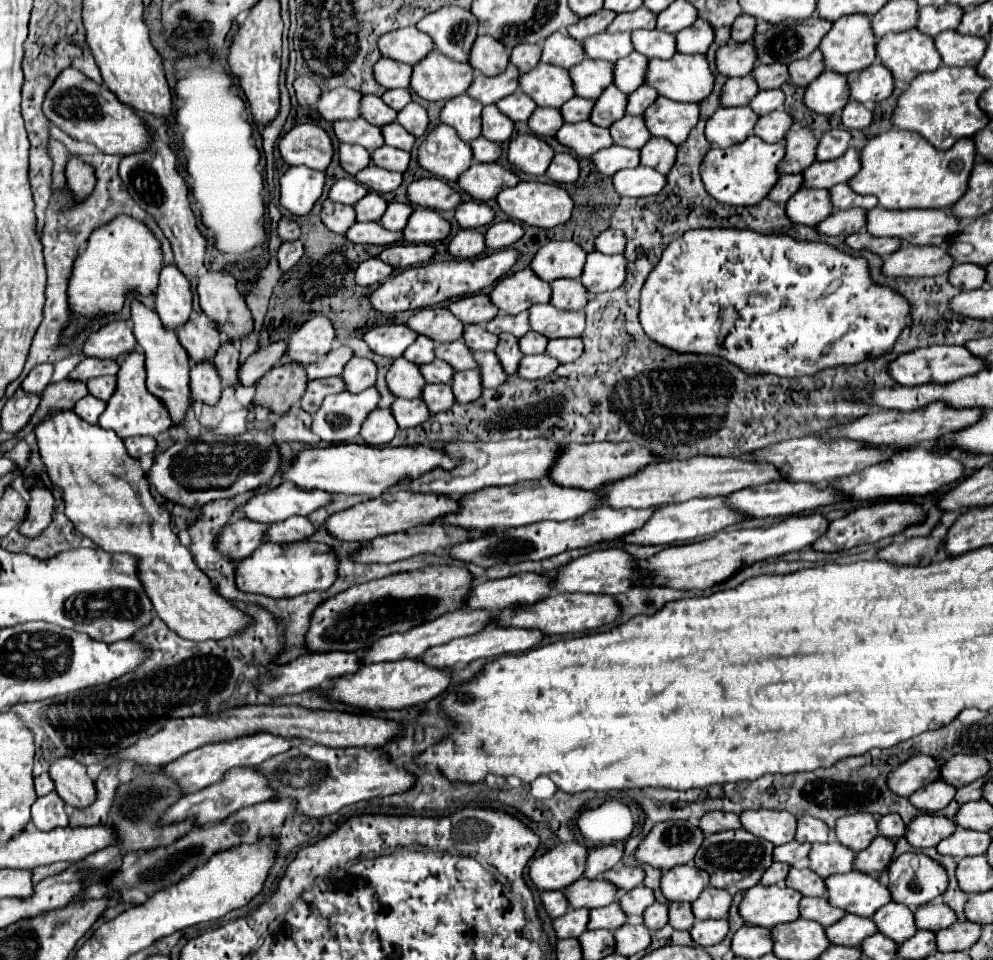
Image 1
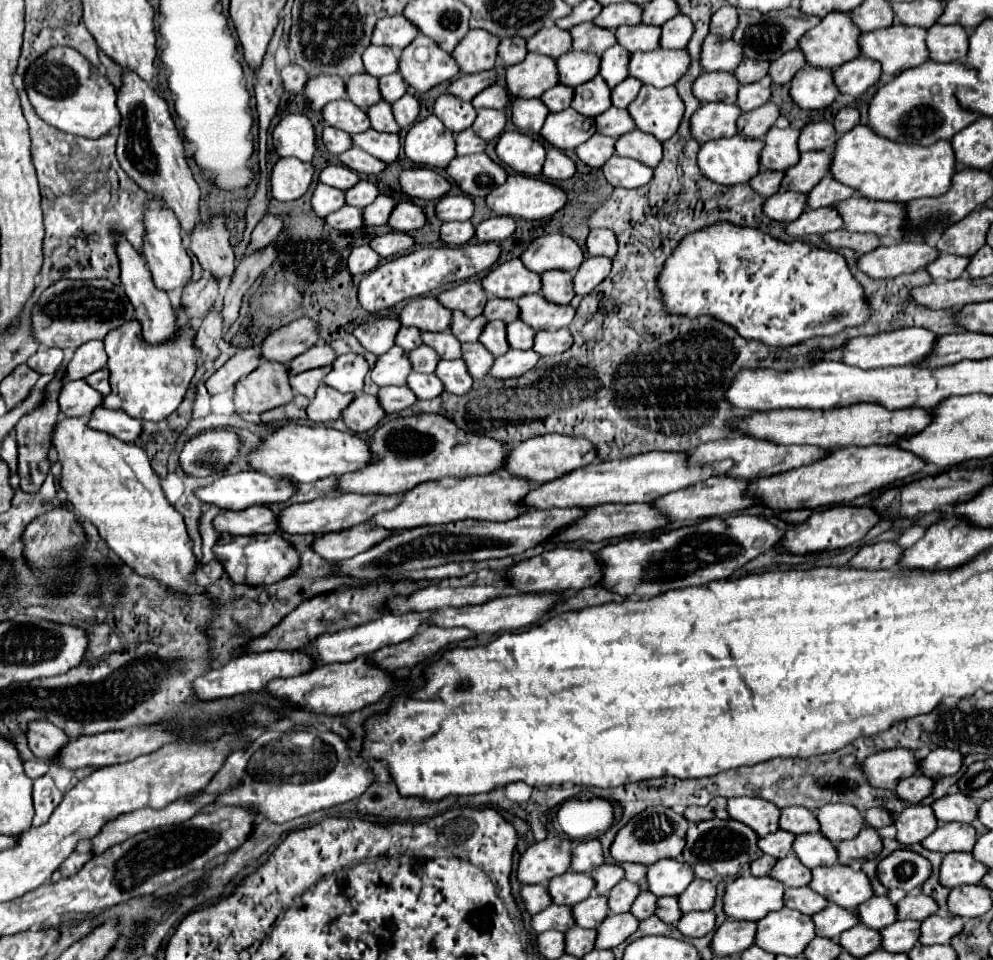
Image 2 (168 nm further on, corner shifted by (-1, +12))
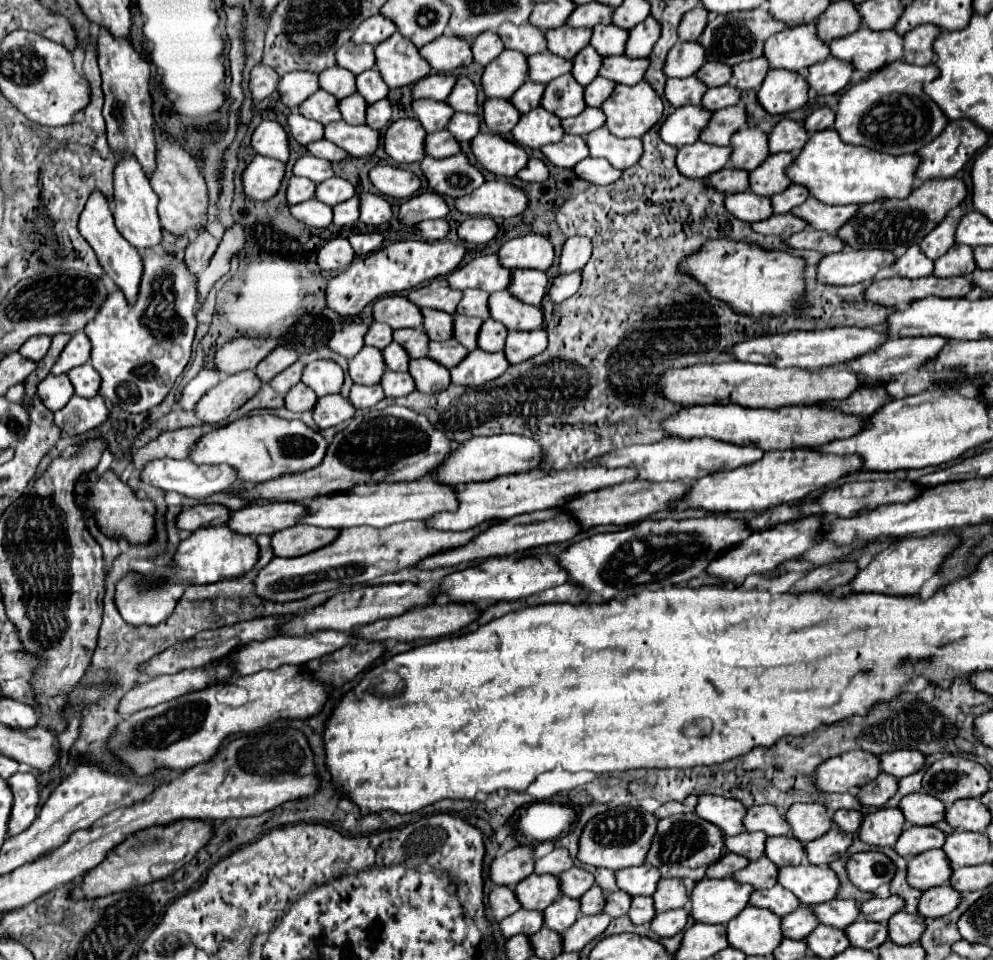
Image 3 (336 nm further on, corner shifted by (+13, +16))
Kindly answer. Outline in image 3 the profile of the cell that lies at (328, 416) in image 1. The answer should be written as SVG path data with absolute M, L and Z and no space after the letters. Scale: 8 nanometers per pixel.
M298 382L294 388L290 388L284 402L286 402L286 408L292 412L306 412L314 408L314 404L318 402L318 396L314 396L312 388L306 388L306 384Z

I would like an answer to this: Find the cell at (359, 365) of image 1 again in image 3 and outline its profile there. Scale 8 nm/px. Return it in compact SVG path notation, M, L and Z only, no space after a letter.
M316 360L304 368L302 382L310 386L318 396L336 394L344 384L344 372L334 360Z

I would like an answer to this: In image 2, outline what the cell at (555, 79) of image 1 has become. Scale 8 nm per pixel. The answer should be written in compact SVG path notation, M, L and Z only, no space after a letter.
M526 54L520 64L506 68L506 88L512 98L540 98L556 84L556 62L550 56Z

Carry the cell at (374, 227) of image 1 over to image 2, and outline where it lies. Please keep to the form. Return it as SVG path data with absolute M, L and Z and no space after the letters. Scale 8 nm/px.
M342 206L340 210L328 214L324 220L330 228L336 228L340 232L352 232L362 226L362 210L354 206Z

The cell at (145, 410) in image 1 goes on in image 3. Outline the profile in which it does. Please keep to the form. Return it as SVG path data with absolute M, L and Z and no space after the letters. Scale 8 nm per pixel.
M146 250L144 258L144 276L140 282L140 294L138 302L134 306L128 306L122 292L114 292L108 296L106 304L102 306L100 314L86 326L86 336L92 342L92 358L90 364L98 370L102 378L100 394L108 398L114 406L120 406L126 412L138 414L146 412L154 406L158 406L166 394L170 392L176 378L186 368L190 354L192 354L192 340L196 330L196 286L194 276L186 270L184 262L172 254Z

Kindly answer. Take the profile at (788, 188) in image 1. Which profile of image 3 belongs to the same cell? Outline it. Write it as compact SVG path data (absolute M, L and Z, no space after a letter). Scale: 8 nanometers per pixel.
M726 166L720 172L708 176L708 186L716 188L716 190L722 190L726 194L746 192L748 190L748 172L732 168L732 166Z

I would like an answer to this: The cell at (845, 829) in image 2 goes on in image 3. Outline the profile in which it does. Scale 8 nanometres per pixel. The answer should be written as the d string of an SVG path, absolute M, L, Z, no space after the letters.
M820 802L794 804L786 812L786 820L792 826L792 834L800 842L812 842L812 840L824 836L832 828L832 824L834 824L832 814Z

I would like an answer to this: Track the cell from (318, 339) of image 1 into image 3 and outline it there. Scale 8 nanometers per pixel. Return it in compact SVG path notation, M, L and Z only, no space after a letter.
M242 336L234 342L224 344L216 352L214 368L218 368L218 372L226 372L226 374L254 370L276 346L280 346L280 340L262 340L262 338Z

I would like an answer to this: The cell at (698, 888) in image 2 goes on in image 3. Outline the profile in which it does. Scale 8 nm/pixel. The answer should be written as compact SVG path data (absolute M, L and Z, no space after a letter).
M678 878L660 880L658 888L652 896L654 908L656 908L656 912L666 912L666 910L672 910L672 908L684 908L686 896L688 896L688 890L686 890L682 880L678 880Z

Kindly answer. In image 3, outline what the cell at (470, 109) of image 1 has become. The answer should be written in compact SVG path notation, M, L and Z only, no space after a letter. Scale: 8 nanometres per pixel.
M414 100L412 102L412 110L414 110L416 118L422 122L426 132L444 130L448 120L454 114L450 104L438 102L438 100Z

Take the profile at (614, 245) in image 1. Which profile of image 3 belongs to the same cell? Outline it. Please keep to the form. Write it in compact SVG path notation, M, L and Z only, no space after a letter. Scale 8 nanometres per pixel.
M570 236L560 254L560 272L574 272L586 266L592 256L592 240L586 236Z

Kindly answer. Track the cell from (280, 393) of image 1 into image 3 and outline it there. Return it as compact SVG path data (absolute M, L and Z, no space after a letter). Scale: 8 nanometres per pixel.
M254 370L230 374L202 396L196 406L196 416L202 422L218 424L246 404L246 400L250 400L262 388L262 384L264 382L258 380Z

